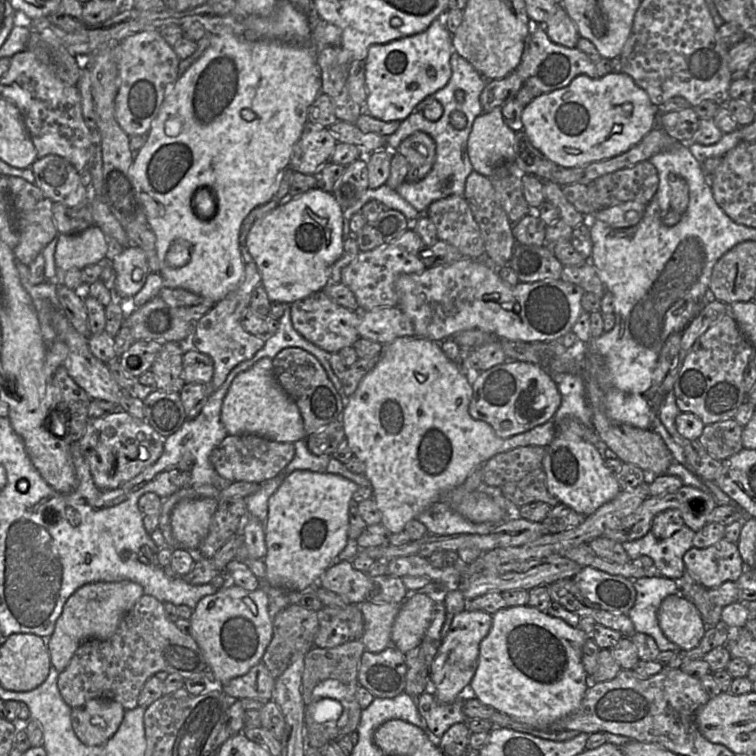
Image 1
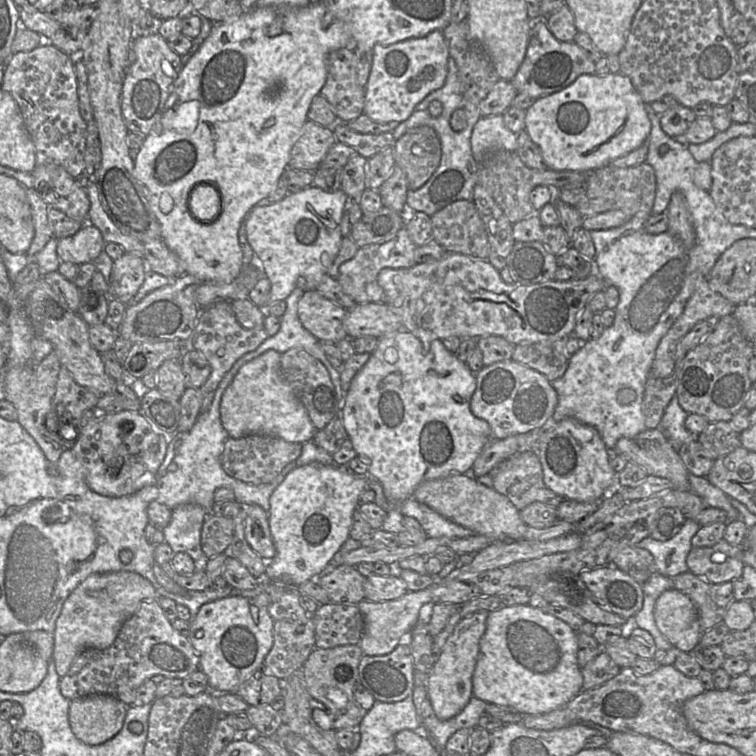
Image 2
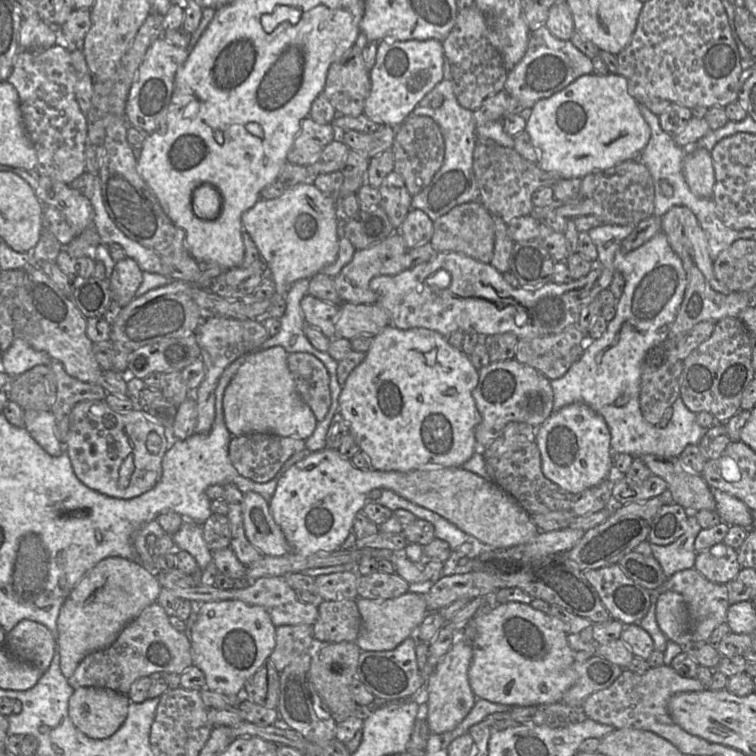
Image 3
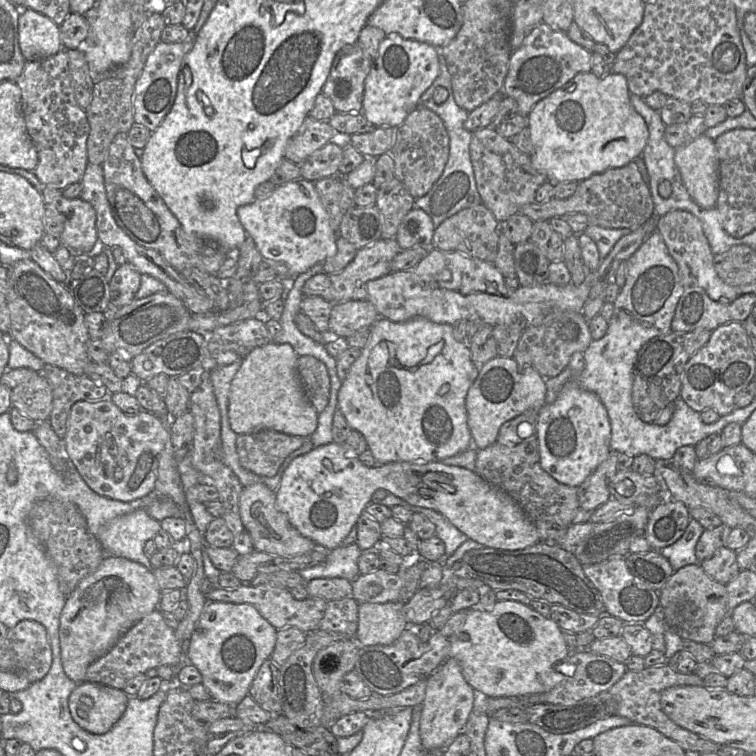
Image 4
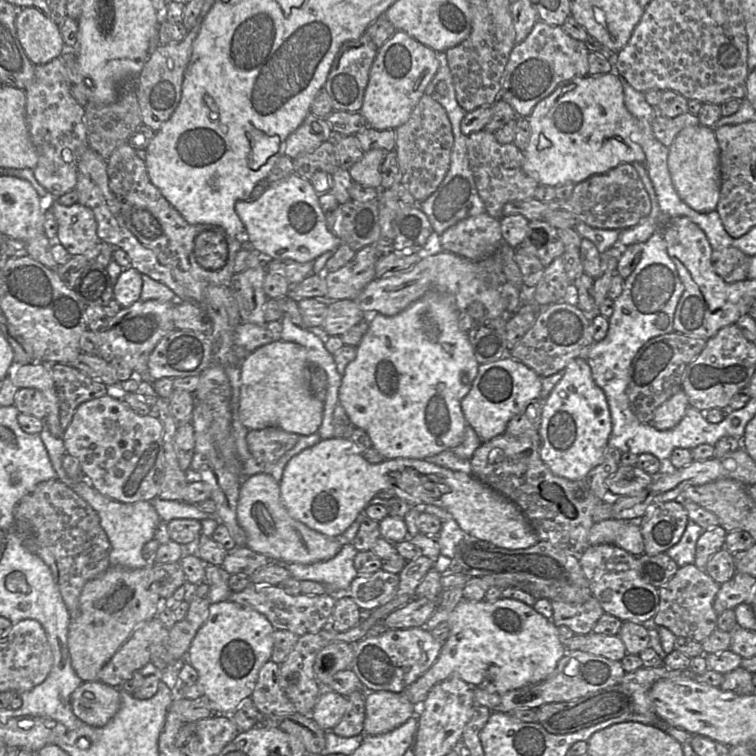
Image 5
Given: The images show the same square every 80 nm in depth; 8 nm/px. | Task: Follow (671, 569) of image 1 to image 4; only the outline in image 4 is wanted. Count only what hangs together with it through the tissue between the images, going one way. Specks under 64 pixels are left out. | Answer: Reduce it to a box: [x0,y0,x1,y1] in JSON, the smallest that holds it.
[659,518,704,572]

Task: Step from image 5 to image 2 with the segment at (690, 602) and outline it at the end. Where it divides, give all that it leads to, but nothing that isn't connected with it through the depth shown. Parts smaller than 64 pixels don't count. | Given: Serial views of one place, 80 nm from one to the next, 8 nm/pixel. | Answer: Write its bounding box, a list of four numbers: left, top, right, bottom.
[672,571,734,633]

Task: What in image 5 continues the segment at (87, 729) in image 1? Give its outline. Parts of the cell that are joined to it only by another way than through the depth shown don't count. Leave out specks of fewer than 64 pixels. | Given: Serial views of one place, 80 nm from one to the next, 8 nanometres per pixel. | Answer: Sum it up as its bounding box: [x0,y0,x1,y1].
[71,681,120,727]

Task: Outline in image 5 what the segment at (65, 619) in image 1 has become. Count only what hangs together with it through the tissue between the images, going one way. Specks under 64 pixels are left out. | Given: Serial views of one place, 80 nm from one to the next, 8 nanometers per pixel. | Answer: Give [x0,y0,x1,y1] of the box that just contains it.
[68,565,162,682]

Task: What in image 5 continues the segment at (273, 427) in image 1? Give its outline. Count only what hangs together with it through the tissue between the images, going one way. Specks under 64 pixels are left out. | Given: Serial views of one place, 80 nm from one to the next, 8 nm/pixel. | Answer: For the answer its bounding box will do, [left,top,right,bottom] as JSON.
[239,341,324,436]

